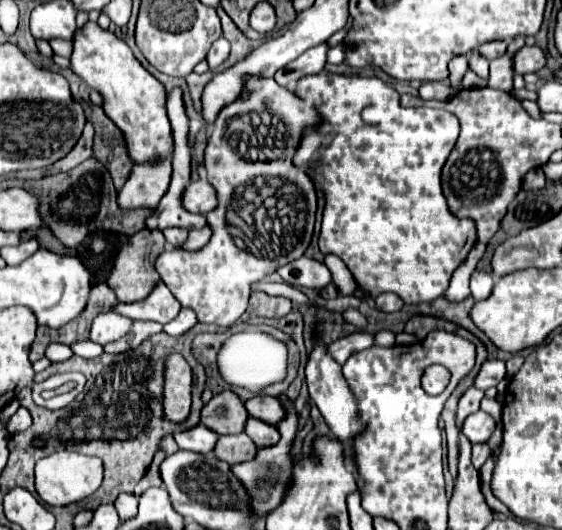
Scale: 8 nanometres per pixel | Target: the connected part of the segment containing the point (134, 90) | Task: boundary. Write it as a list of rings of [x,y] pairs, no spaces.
[[[87,21],[73,33],[73,53],[69,57],[71,71],[79,75],[91,89],[103,95],[107,117],[125,133],[131,159],[145,163],[155,155],[171,157],[171,125],[165,111],[165,87],[135,59],[129,45],[109,29]]]

